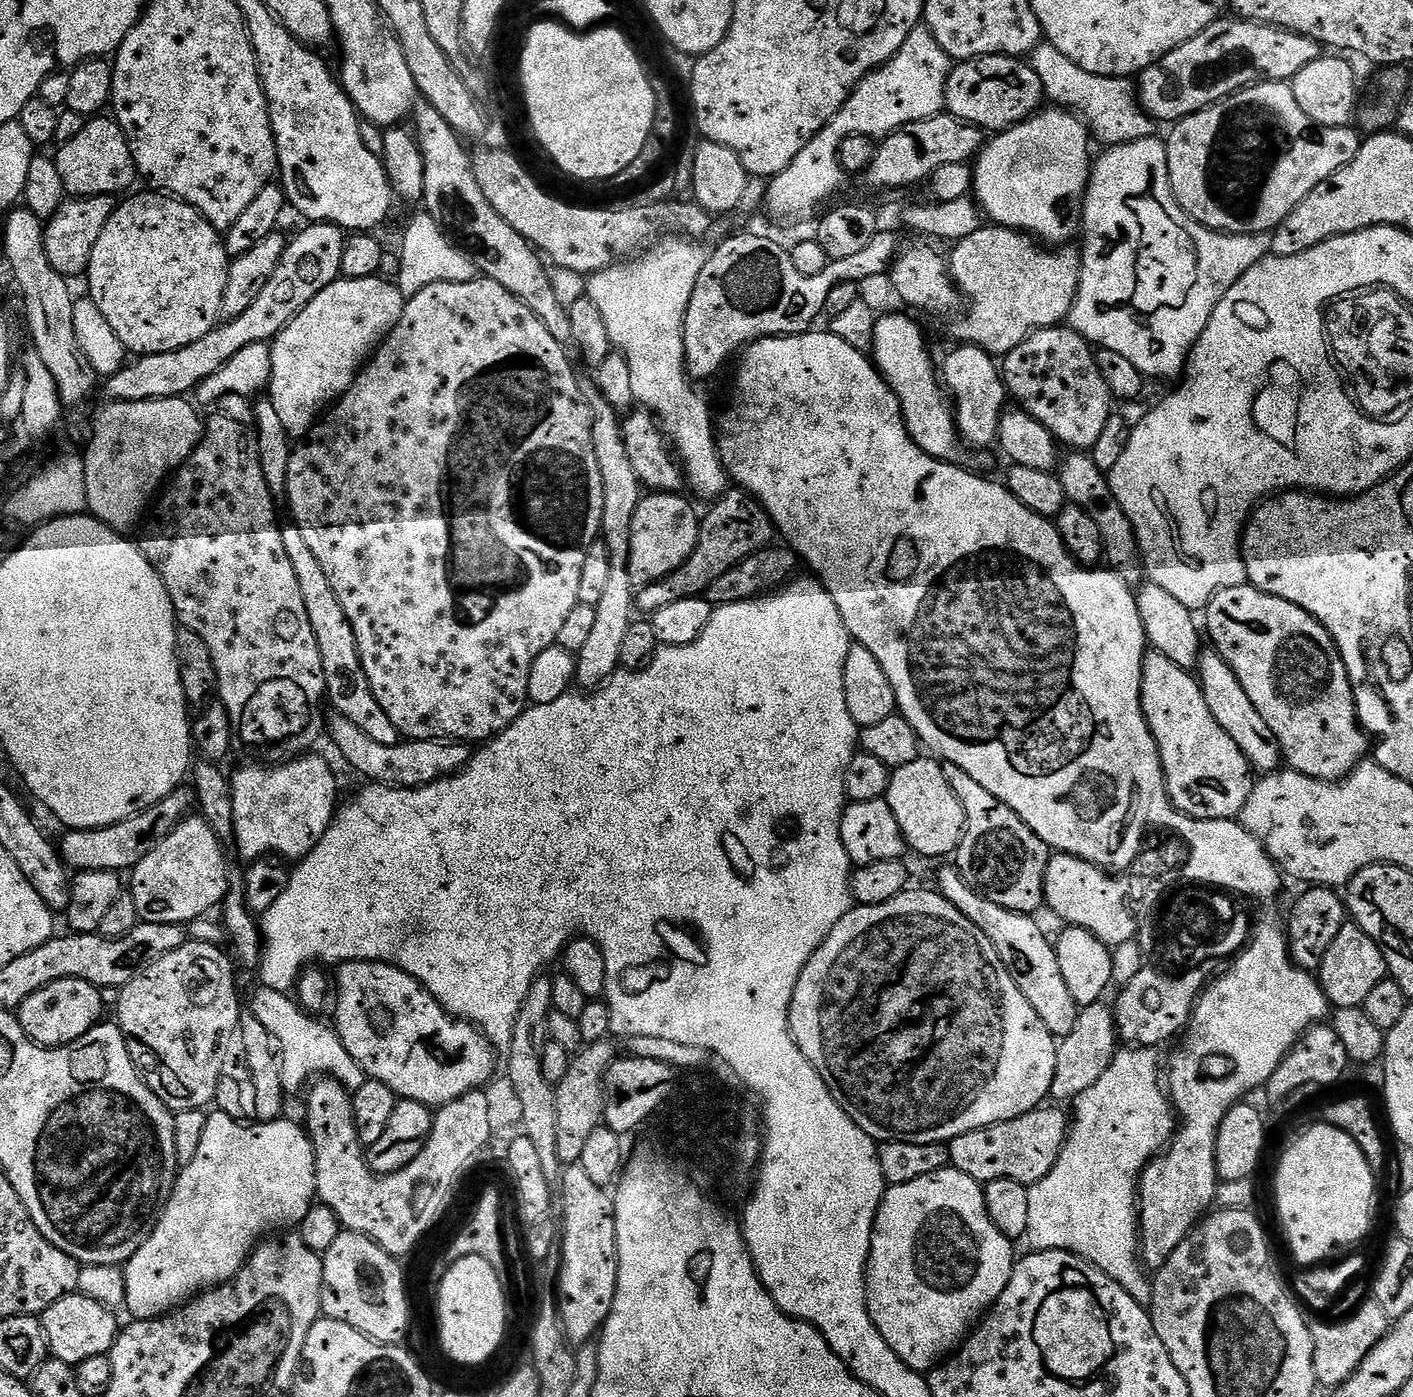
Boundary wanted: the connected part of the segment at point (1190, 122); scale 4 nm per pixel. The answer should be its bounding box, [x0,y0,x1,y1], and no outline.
[1166,82,1362,235]

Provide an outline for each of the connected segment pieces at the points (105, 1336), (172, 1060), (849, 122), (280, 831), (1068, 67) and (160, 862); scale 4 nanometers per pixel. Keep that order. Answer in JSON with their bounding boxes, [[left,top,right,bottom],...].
[[38,1294,118,1366],[114,943,242,1113],[766,26,953,220],[231,754,338,862],[1030,42,1157,146],[130,814,230,925]]

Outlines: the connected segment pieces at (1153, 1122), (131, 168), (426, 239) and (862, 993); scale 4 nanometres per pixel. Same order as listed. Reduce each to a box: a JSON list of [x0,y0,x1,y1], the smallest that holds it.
[[1026,1046,1178,1306],[54,119,137,198],[380,212,474,298],[788,888,1058,1144]]

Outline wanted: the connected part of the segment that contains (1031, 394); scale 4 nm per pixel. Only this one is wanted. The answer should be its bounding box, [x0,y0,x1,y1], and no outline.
[1002,326,1114,450]

